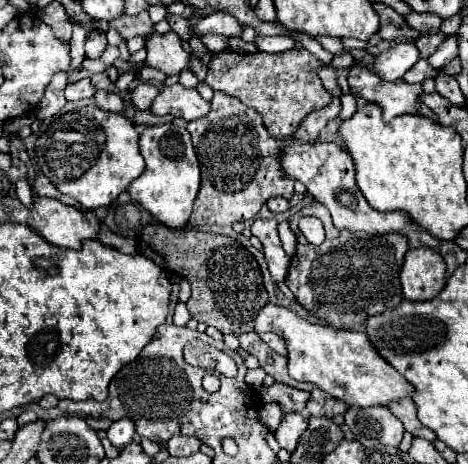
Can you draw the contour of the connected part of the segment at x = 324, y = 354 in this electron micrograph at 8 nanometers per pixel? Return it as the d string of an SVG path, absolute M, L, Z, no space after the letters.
M268 303L256 317L256 333L272 331L286 341L288 349L288 375L296 381L312 383L326 391L328 395L348 403L350 407L372 407L386 405L394 399L410 397L414 387L378 353L370 347L364 331L334 329L330 325L308 323L294 311L282 305Z

